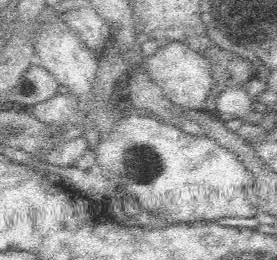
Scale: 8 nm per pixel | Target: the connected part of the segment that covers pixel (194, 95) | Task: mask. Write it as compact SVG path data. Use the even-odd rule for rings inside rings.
M178 40L160 47L158 51L147 58L146 68L150 79L162 87L164 95L177 107L186 110L203 110L214 84L211 63L200 53Z

